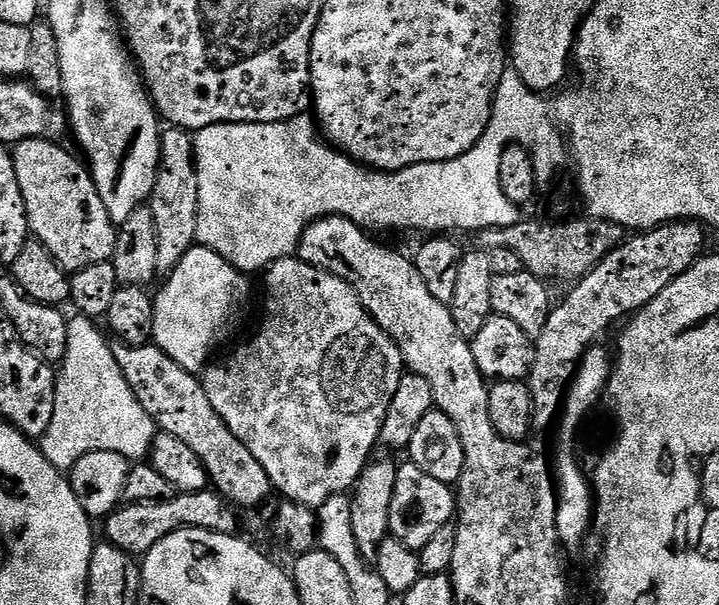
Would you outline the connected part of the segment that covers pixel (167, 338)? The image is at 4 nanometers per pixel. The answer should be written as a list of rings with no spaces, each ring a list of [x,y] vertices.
[[[193,246],[165,280],[168,281],[164,285],[159,285],[160,293],[157,291],[154,296],[152,340],[182,370],[203,373],[215,357],[212,355],[216,347],[227,338],[232,319],[248,296],[249,277],[214,250]]]

